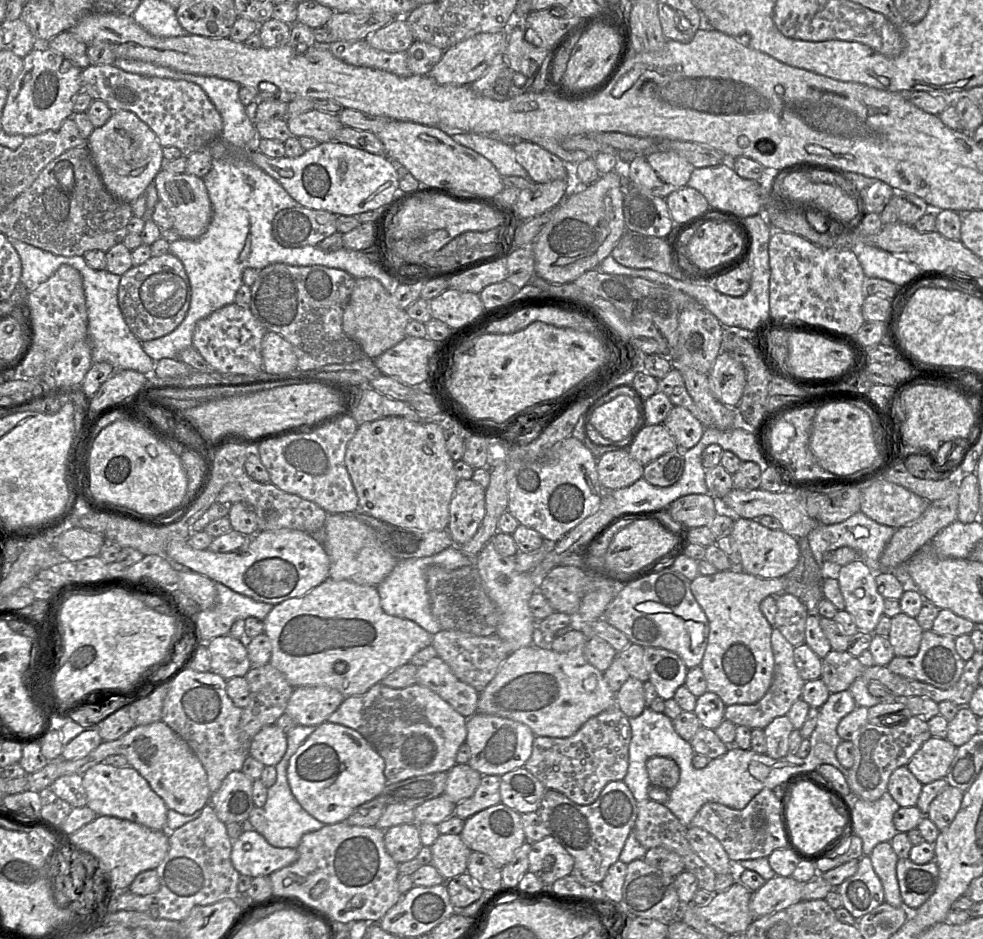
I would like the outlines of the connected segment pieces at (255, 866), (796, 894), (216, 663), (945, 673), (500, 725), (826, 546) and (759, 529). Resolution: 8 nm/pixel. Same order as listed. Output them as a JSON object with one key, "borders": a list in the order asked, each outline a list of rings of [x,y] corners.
{"borders":[[[[255,830],[244,831],[232,844],[231,862],[234,868],[251,878],[269,876],[297,859],[297,849],[274,847]]],[[[776,875],[752,893],[750,911],[759,918],[796,904],[802,901],[804,884],[791,876]]],[[[223,635],[205,643],[211,656],[211,671],[225,680],[245,677],[251,669],[246,639]]],[[[932,630],[922,634],[920,649],[913,657],[895,656],[886,666],[892,673],[930,684],[939,689],[949,689],[960,679],[966,661],[956,651],[955,638],[940,636]]],[[[475,713],[467,718],[467,738],[470,757],[467,762],[481,775],[502,776],[512,770],[524,767],[532,753],[535,734],[525,724],[508,718]]],[[[859,511],[840,523],[830,525],[819,524],[808,533],[807,539],[814,559],[821,568],[823,567],[823,555],[825,552],[833,552],[840,547],[847,546],[856,550],[860,554],[860,558],[865,561],[875,573],[891,572],[907,587],[913,585],[911,584],[911,578],[907,572],[907,561],[895,569],[880,569],[879,558],[896,530],[894,527],[874,521]]],[[[736,517],[729,536],[741,558],[740,566],[733,568],[761,578],[776,578],[789,573],[798,563],[800,549],[797,538],[783,530],[769,529],[756,519]]]]}

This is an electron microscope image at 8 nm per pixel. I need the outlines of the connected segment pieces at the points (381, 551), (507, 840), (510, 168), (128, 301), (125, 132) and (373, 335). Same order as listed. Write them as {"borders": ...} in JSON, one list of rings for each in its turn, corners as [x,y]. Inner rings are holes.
{"borders":[[[[351,513],[327,515],[322,531],[322,544],[330,559],[329,578],[334,581],[349,580],[377,587],[399,562],[382,547],[376,530]]],[[[501,802],[465,820],[460,836],[471,851],[488,855],[501,869],[512,860],[516,851],[526,841],[521,814]]],[[[459,133],[452,139],[488,159],[502,177],[529,178],[527,171],[517,162],[513,146],[476,133]]],[[[170,252],[152,256],[121,276],[118,289],[119,307],[131,332],[141,342],[160,338],[174,331],[186,317],[190,301],[190,282],[184,266]]],[[[126,110],[113,112],[103,126],[94,128],[86,146],[108,192],[130,204],[145,193],[165,163],[156,134],[137,115]]],[[[357,278],[342,317],[344,333],[357,342],[366,357],[375,359],[406,337],[410,319],[406,309],[394,303],[393,296],[374,278]]]]}

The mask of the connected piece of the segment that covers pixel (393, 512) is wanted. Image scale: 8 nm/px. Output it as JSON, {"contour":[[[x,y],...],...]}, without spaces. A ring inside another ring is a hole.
{"contour":[[[385,417],[358,426],[345,452],[345,465],[358,496],[358,511],[402,528],[446,530],[458,481],[455,462],[447,451],[446,441],[440,426],[417,423],[404,417]]]}

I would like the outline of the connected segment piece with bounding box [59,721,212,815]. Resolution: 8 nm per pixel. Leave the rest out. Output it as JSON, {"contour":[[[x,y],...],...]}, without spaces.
{"contour":[[[162,721],[135,726],[119,739],[103,741],[87,756],[78,760],[59,759],[59,776],[83,775],[89,768],[101,763],[110,755],[124,756],[131,767],[147,780],[152,790],[160,796],[168,809],[182,815],[202,811],[210,803],[207,773],[188,743]]]}

